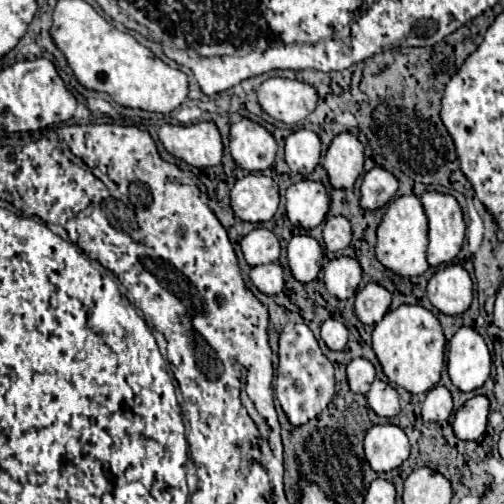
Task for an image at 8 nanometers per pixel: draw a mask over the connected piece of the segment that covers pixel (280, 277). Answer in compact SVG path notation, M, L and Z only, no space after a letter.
M278 262L254 266L250 270L250 282L262 292L262 294L278 294L284 288L284 274L282 266Z

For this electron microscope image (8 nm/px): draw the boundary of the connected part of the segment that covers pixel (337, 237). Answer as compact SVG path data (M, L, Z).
M330 216L324 224L324 246L330 250L330 252L338 252L338 250L344 250L350 240L352 240L352 228L350 228L350 222L344 218L344 216Z

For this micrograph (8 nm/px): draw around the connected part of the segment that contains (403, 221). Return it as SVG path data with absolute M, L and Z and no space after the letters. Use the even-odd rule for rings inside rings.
M414 194L400 196L394 202L390 202L376 230L376 260L396 276L402 278L420 276L428 270L426 246L428 246L428 222L418 196Z

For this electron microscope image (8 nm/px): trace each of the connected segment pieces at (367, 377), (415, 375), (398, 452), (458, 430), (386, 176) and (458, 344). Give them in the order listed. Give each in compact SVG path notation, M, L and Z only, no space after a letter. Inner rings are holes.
M354 358L348 364L346 374L348 374L350 390L354 390L356 394L366 394L374 380L374 366L364 358Z
M400 306L390 310L372 332L372 348L384 374L410 394L428 392L440 382L444 366L444 342L440 322L422 306Z
M372 426L364 438L364 452L372 470L384 474L398 468L410 456L410 444L398 426Z
M474 396L470 398L462 408L456 410L452 430L454 436L460 440L476 440L486 430L486 418L488 418L488 398L486 396Z
M372 168L362 178L360 208L378 210L394 196L396 190L398 190L398 180L390 172L382 168Z
M462 326L450 340L446 366L450 380L458 390L472 392L480 388L488 380L492 368L484 338L476 330Z

